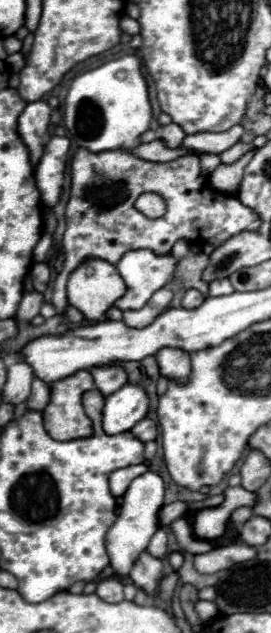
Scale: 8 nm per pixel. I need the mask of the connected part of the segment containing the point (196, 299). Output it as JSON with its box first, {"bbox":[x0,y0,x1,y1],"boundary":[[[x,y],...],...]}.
{"bbox":[182,291,204,309],"boundary":[[[186,291],[186,295],[184,295],[184,299],[182,299],[182,307],[186,307],[186,309],[196,309],[196,307],[200,307],[202,303],[204,303],[204,295],[200,293],[200,291]]]}

